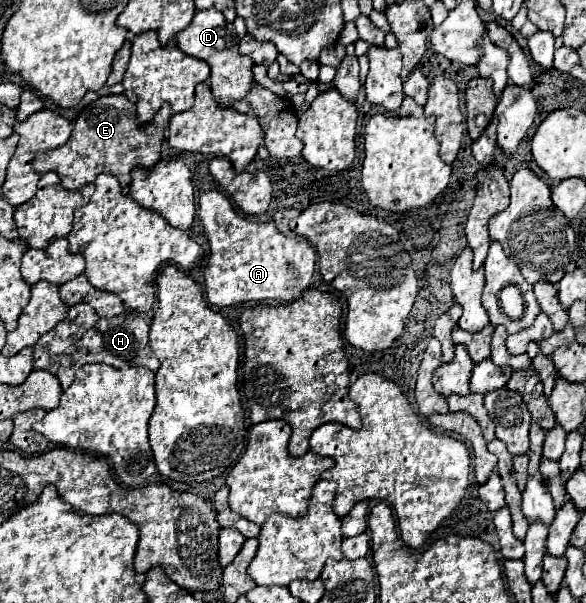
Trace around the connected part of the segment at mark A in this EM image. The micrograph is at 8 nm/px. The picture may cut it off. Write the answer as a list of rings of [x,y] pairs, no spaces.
[[[204,192],[198,200],[198,216],[210,240],[210,260],[204,270],[210,304],[224,308],[262,300],[292,302],[308,290],[314,276],[316,252],[304,238],[280,234],[274,222],[252,224],[230,206],[228,196],[222,192]]]

